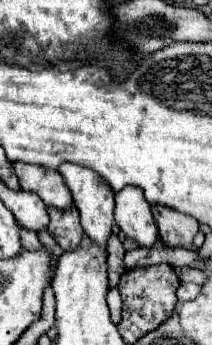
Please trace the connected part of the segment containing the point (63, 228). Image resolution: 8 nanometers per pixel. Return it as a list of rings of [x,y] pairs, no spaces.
[[[48,208],[48,212],[50,212],[48,232],[52,234],[52,238],[58,242],[58,246],[64,252],[76,250],[84,236],[84,230],[80,226],[80,214],[76,214],[76,208],[66,210],[64,214],[60,214],[60,210],[52,210],[52,208]]]

